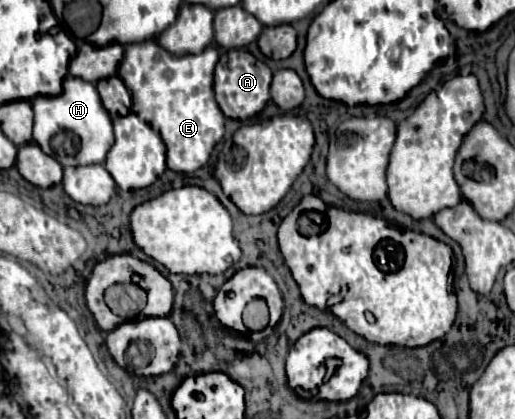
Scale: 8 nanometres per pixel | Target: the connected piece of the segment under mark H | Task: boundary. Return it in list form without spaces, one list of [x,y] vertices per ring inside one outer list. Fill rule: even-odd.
[[[66,76],[64,90],[58,96],[36,96],[30,100],[34,108],[34,142],[54,158],[72,156],[72,160],[58,160],[64,168],[66,166],[82,166],[82,164],[102,164],[110,146],[114,144],[112,120],[110,114],[102,108],[98,90],[94,84],[86,80],[78,80],[76,76]],[[58,132],[72,132],[78,136],[76,146],[52,146],[52,136]]]

